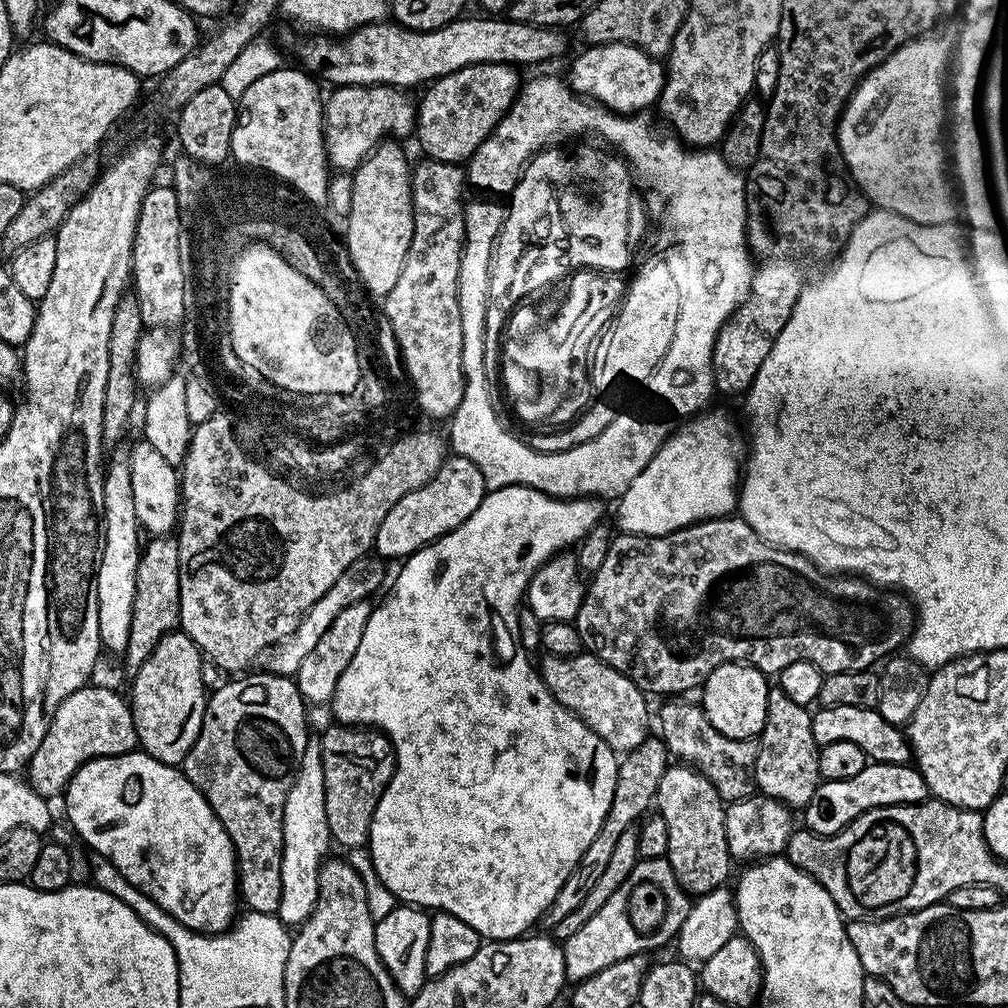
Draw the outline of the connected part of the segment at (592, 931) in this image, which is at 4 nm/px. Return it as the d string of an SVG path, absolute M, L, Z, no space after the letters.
M637 859L626 882L614 890L610 902L606 902L606 906L602 906L582 930L563 941L565 981L585 980L598 974L598 970L606 970L606 966L614 966L614 962L622 962L622 958L652 954L663 944L671 945L692 906L689 893L674 878L674 870L667 859Z

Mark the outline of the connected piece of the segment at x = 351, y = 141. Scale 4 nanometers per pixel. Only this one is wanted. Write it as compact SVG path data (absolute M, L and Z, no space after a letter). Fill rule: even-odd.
M346 84L343 86L336 86L331 89L332 93L327 93L326 99L323 101L324 105L324 150L328 154L328 162L329 165L333 169L339 170L341 172L351 173L353 170L360 167L361 160L364 159L365 156L369 156L374 149L379 148L381 144L385 143L389 139L392 138L400 138L396 136L408 136L411 137L414 132L414 125L416 123L416 108L414 107L413 101L412 104L408 100L404 100L405 93L401 91L399 88L391 88L390 86L386 86L385 84L376 84L372 88L363 88L362 86L354 86L353 84Z

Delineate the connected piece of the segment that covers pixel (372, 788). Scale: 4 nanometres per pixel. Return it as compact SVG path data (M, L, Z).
M335 726L322 732L322 768L326 774L326 822L333 841L344 850L363 848L368 843L374 810L396 773L396 750L379 730Z

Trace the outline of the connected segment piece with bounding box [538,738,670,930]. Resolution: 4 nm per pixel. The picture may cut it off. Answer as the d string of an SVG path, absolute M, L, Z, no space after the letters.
M659 738L644 740L642 746L627 753L619 761L614 782L614 798L610 798L610 810L606 810L606 818L602 822L602 826L598 826L598 834L594 834L594 842L590 842L590 846L586 846L586 854L582 854L578 866L574 866L570 878L566 878L558 898L554 898L554 902L550 902L547 910L540 915L538 924L539 927L544 927L541 929L555 930L558 922L562 922L562 918L566 918L572 911L578 910L578 906L582 906L586 894L590 894L594 882L598 882L602 870L606 870L606 865L610 863L612 851L618 842L618 834L622 834L622 830L633 827L649 811L650 805L656 799L658 786L662 782L662 774L666 774L668 767L670 767L668 747Z

